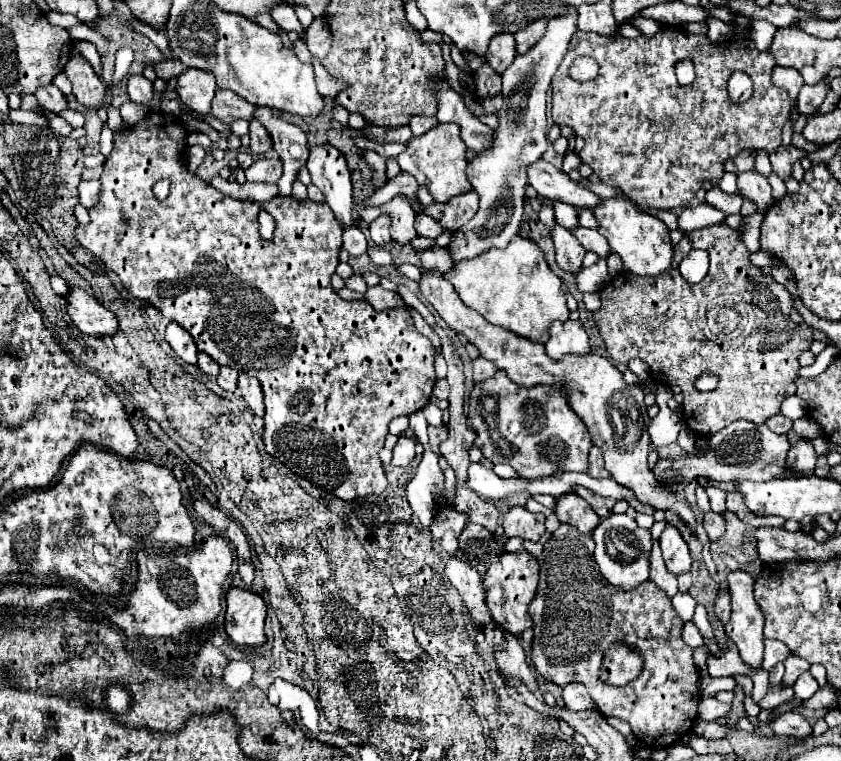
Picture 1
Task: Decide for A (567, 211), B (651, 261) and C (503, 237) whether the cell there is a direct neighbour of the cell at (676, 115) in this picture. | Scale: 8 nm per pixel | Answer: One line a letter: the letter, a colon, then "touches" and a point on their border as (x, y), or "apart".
A: apart
B: touches (629, 198)
C: touches (562, 58)

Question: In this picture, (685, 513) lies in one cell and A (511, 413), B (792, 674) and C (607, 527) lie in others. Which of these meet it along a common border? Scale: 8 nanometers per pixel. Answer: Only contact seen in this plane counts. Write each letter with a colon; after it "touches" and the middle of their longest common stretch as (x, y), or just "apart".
A: touches (558, 392)
B: apart
C: apart

